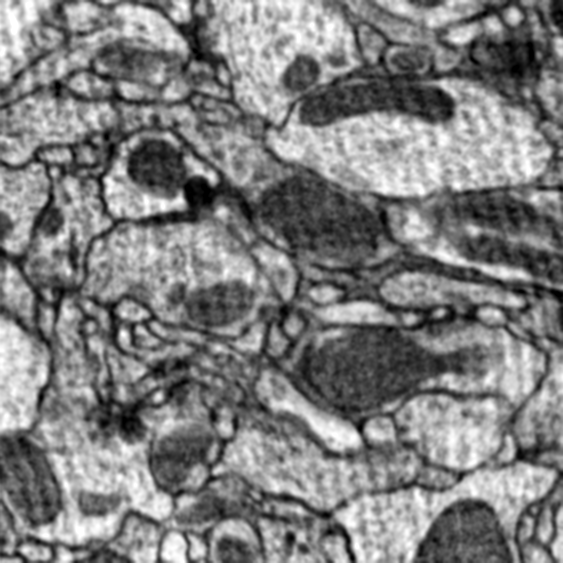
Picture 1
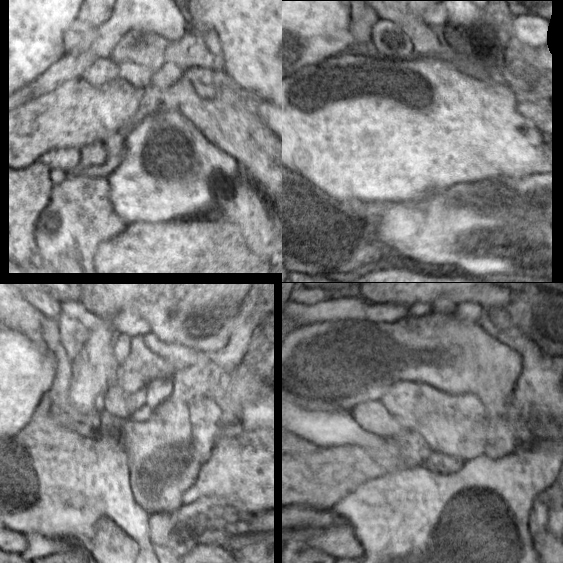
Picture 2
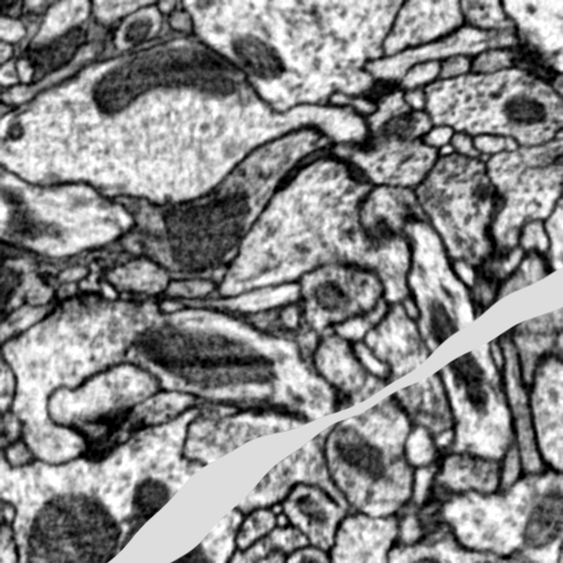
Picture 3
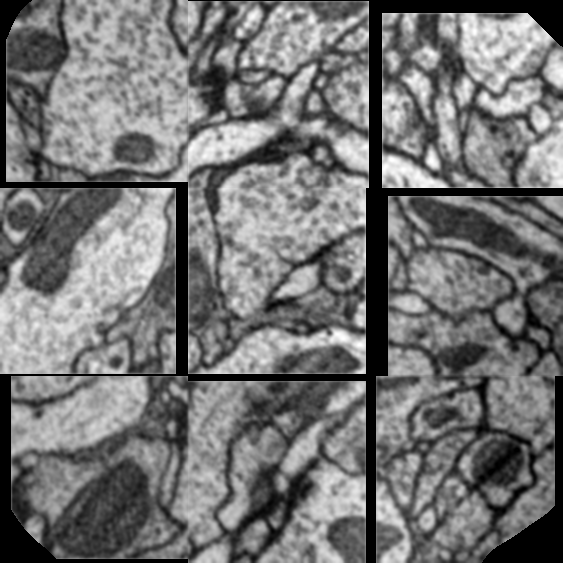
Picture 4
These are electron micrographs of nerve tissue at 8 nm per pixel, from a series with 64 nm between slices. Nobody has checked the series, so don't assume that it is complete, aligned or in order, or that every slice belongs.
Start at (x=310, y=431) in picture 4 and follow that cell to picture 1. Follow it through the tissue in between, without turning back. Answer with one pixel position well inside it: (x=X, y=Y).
(x=380, y=429)

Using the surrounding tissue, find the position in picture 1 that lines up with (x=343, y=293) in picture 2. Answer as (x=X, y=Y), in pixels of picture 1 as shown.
(x=358, y=294)

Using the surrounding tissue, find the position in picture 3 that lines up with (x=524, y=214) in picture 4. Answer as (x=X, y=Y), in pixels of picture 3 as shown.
(x=514, y=406)

